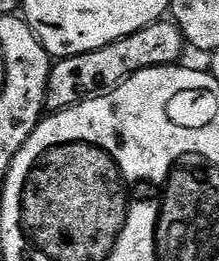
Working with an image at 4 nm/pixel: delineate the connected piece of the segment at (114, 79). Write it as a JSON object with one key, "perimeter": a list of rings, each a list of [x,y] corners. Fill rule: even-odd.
{"perimeter":[[[159,20],[140,28],[140,32],[132,32],[132,36],[121,38],[119,42],[108,44],[99,50],[84,52],[80,56],[59,58],[50,67],[50,79],[46,89],[46,110],[57,112],[77,106],[88,98],[99,98],[114,90],[136,72],[156,68],[157,66],[173,66],[183,61],[182,53],[188,50],[188,43],[182,29],[173,21]]]}

